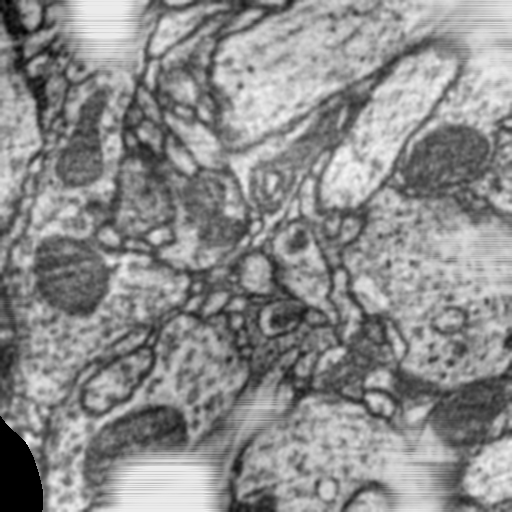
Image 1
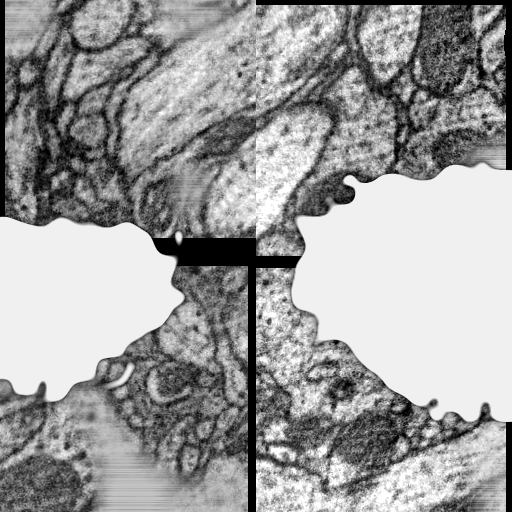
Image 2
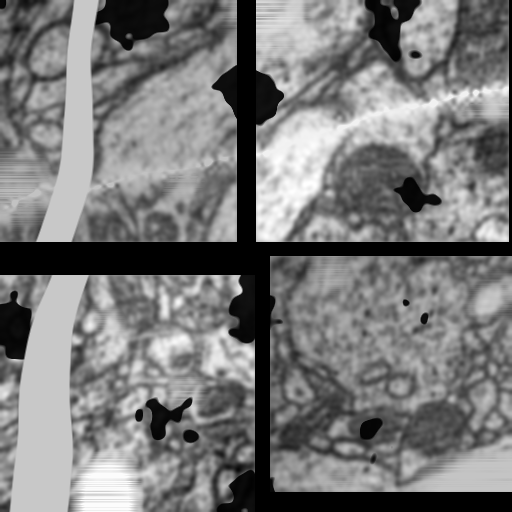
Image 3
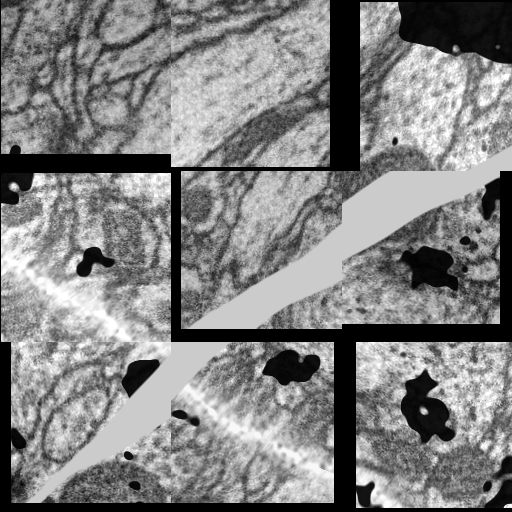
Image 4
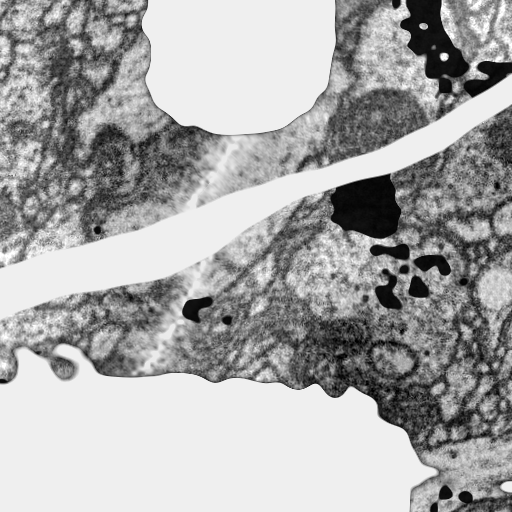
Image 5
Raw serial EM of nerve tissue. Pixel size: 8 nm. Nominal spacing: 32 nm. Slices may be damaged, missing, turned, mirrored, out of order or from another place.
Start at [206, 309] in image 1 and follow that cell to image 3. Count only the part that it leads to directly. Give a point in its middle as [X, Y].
[135, 400]

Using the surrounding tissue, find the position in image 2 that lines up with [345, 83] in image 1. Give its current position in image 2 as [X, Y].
[226, 113]

